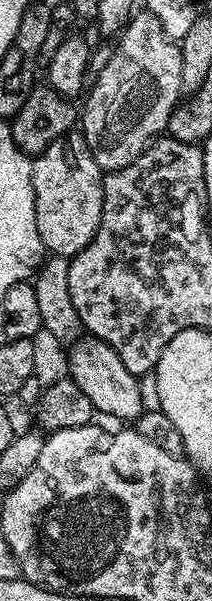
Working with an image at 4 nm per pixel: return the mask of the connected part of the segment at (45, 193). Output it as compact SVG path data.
M79 132L62 134L53 140L45 152L34 155L31 167L37 232L43 241L44 251L70 260L90 244L101 224L105 172L97 160L93 160L93 152L89 152Z

